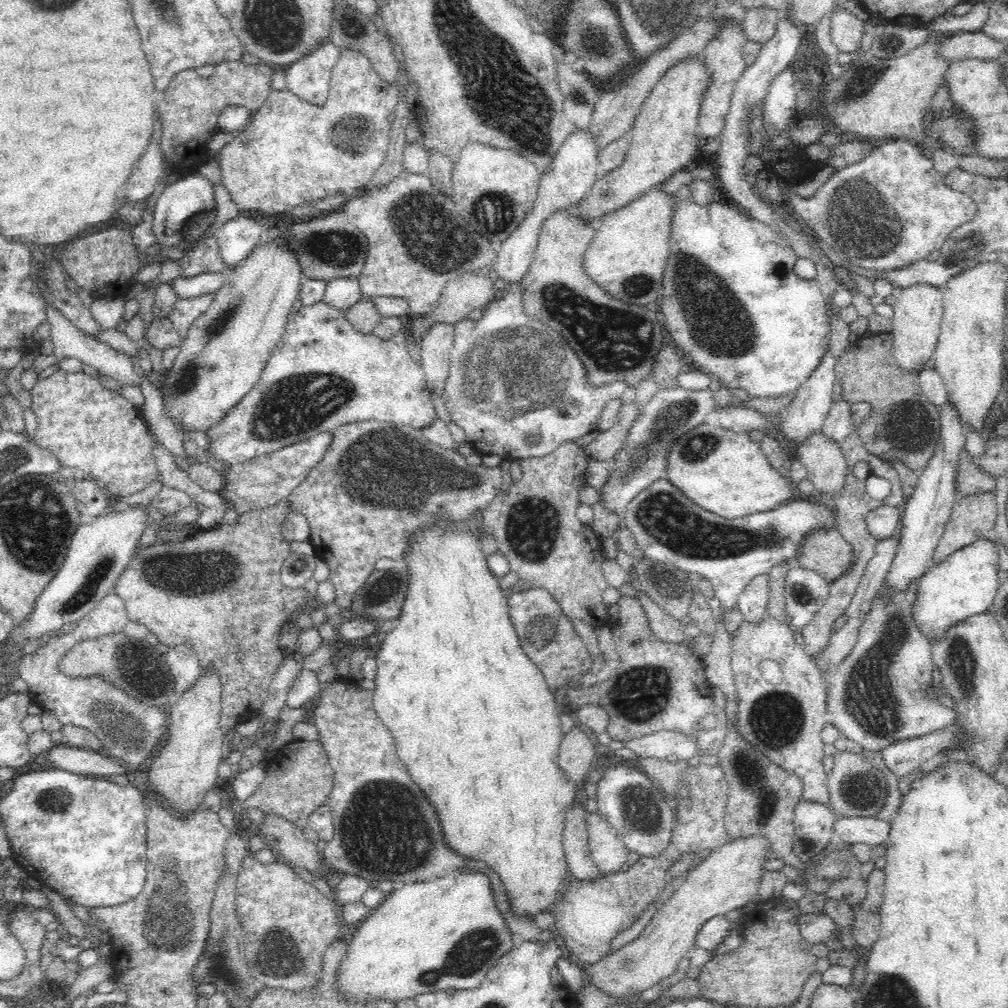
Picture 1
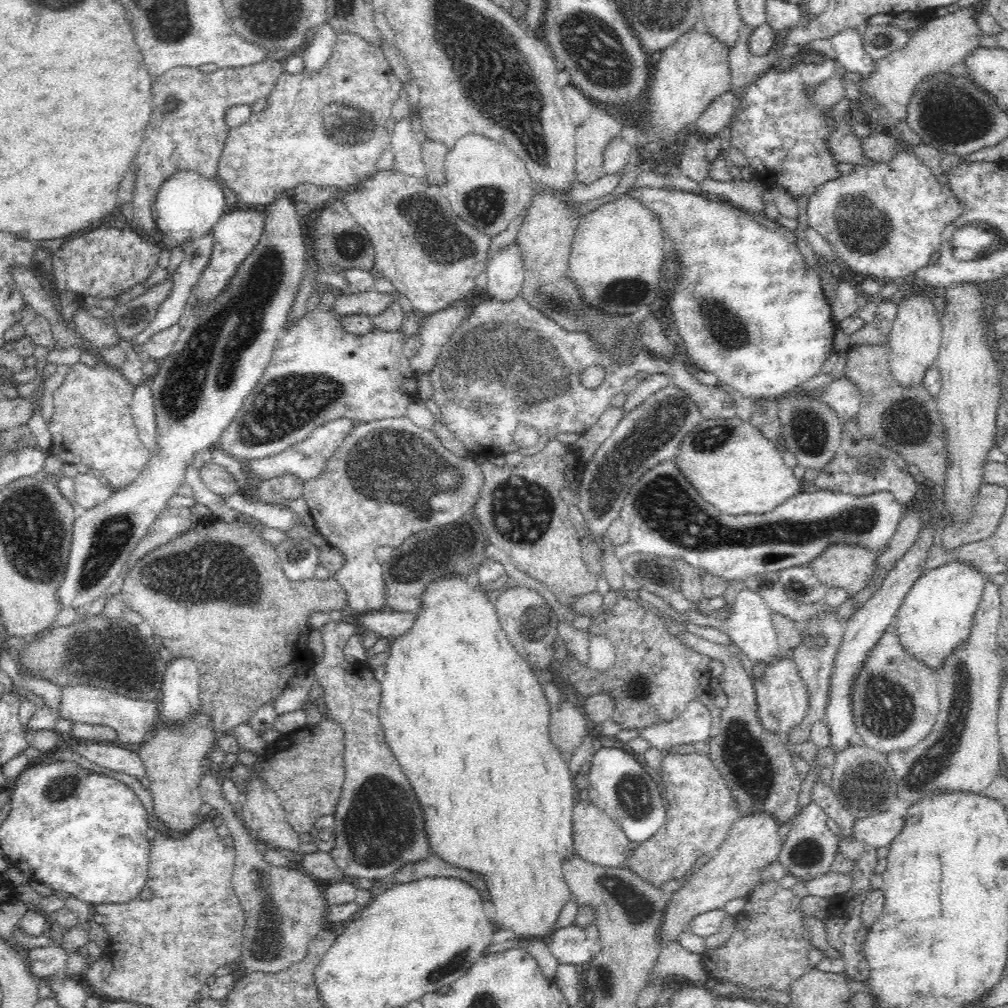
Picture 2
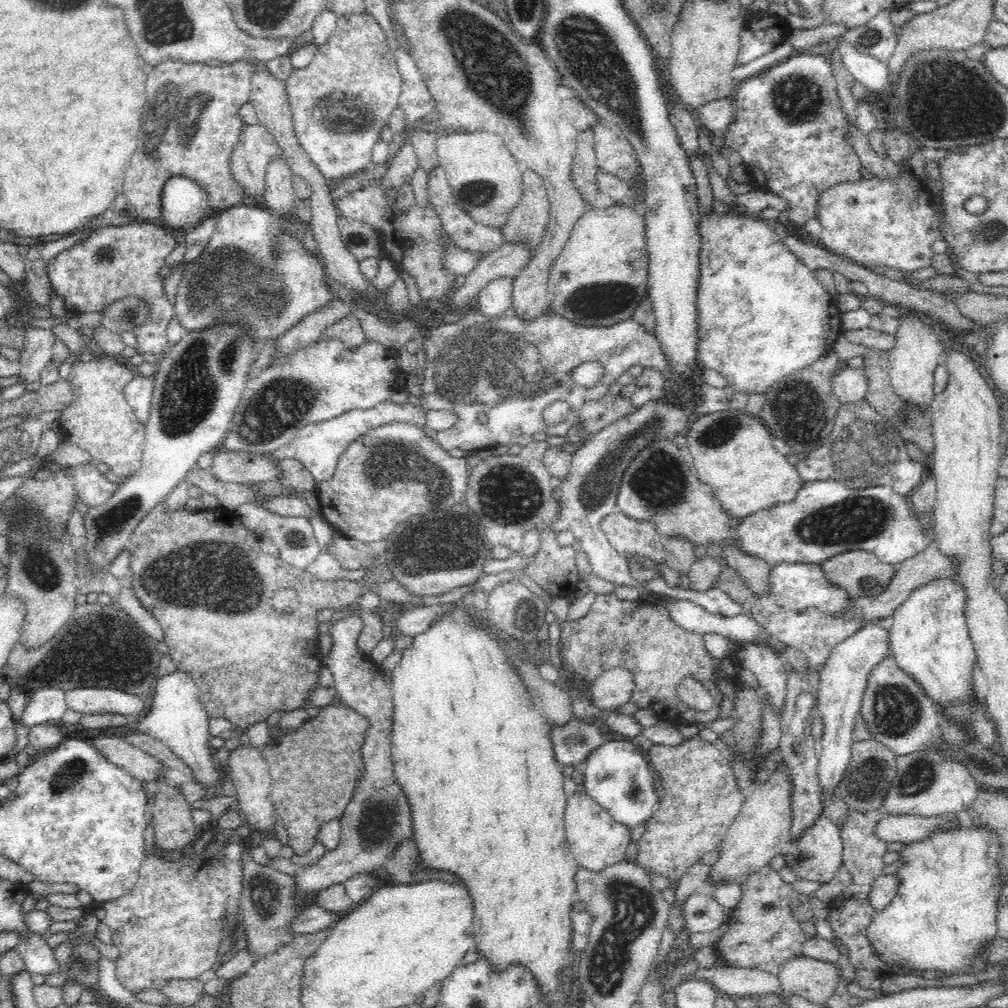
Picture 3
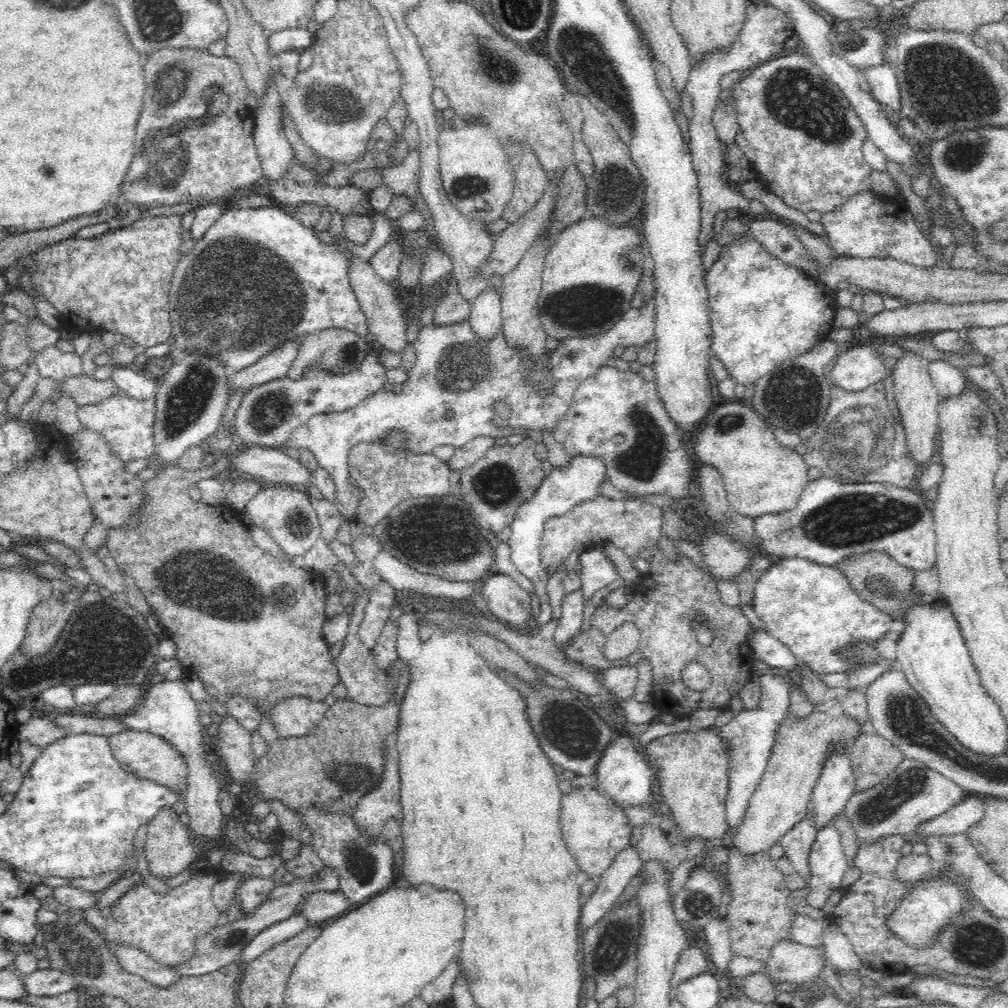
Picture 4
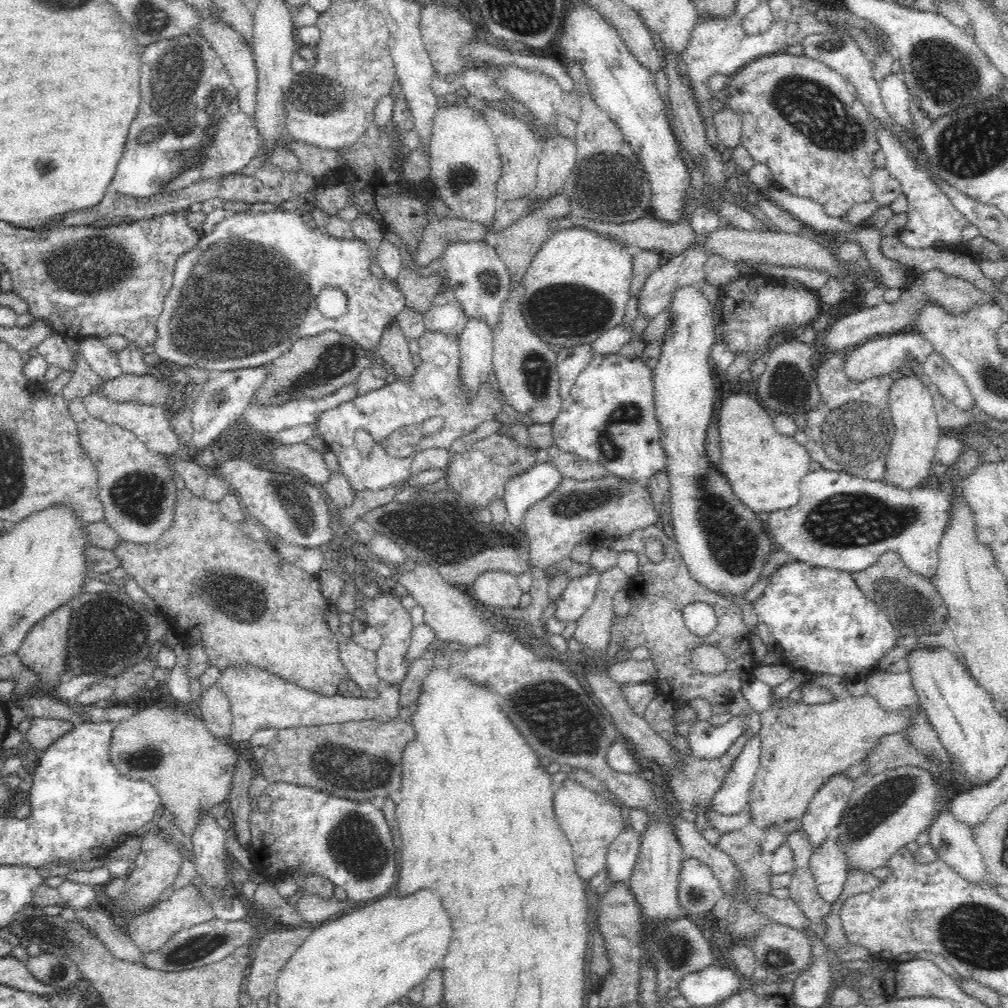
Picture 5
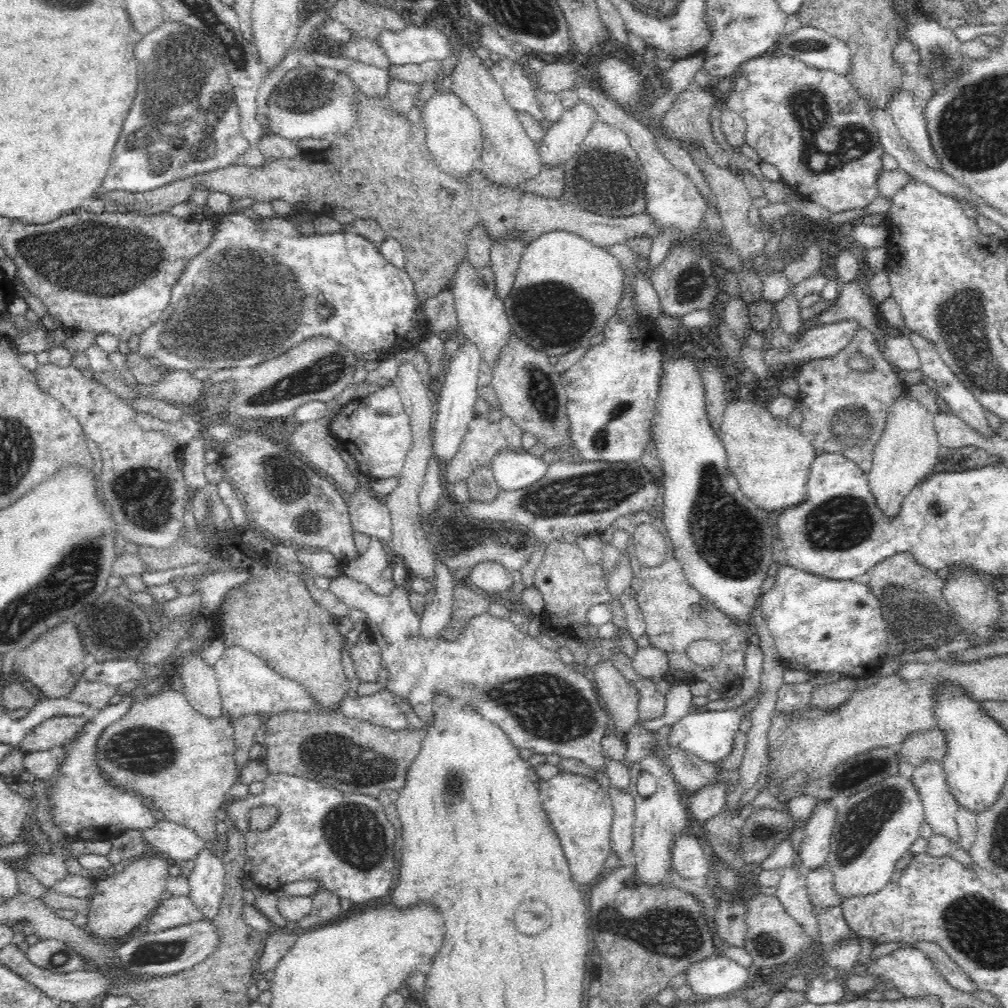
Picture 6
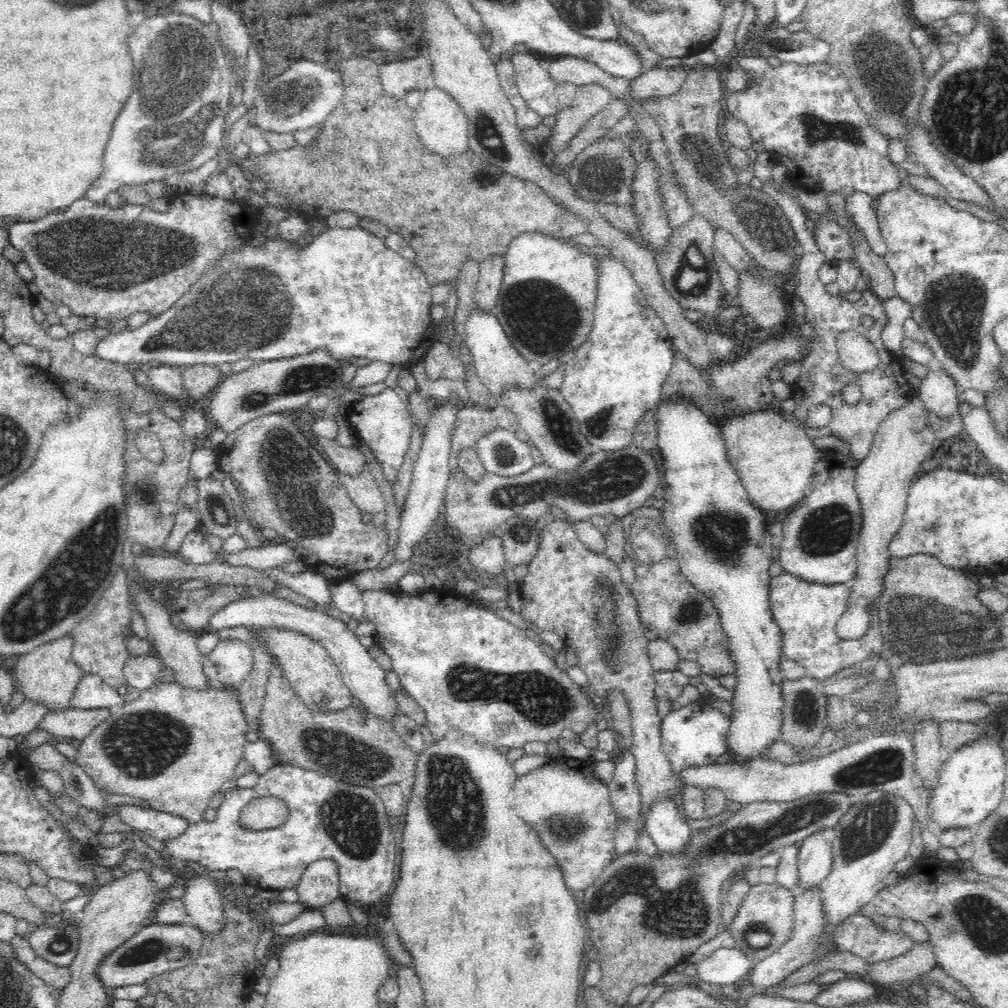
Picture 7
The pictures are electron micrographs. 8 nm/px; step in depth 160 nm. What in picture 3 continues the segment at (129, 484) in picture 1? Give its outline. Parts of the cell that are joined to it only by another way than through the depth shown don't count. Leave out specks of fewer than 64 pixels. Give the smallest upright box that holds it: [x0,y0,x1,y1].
[58,356,145,481]

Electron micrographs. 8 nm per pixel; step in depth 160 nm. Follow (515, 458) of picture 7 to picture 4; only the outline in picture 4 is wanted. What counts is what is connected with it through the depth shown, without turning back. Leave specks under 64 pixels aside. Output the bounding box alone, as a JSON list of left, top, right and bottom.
[509,455,606,627]

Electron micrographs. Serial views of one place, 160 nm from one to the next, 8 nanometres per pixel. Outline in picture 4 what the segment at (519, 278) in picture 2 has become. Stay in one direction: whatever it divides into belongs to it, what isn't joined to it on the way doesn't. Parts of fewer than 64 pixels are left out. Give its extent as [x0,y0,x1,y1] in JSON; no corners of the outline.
[468,287,501,341]

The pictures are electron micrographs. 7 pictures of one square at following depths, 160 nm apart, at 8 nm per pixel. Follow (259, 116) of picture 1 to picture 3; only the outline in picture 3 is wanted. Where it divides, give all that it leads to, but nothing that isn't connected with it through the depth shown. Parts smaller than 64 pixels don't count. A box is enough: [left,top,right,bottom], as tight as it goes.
[230,12,403,199]

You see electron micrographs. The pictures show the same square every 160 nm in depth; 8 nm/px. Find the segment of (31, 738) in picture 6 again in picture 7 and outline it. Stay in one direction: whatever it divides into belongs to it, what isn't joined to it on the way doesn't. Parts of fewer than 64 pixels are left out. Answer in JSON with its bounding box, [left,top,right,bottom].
[38,708,112,741]

